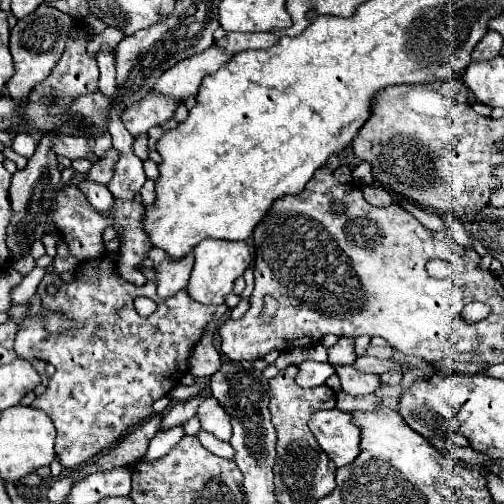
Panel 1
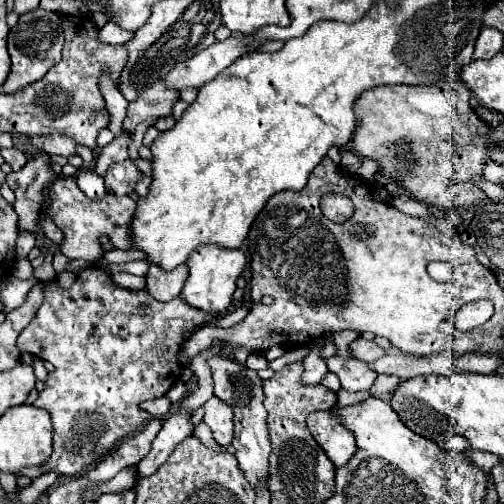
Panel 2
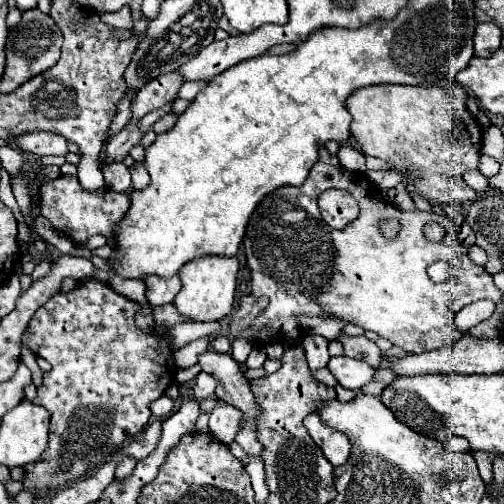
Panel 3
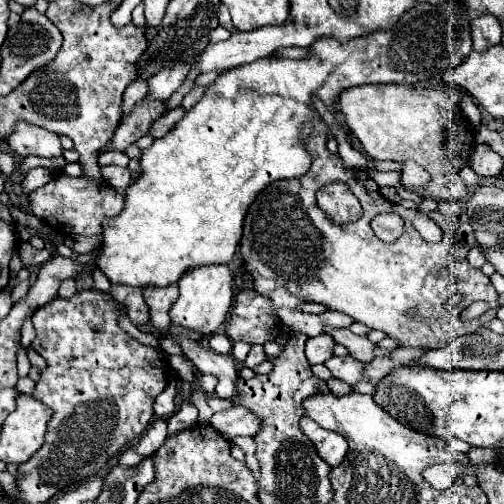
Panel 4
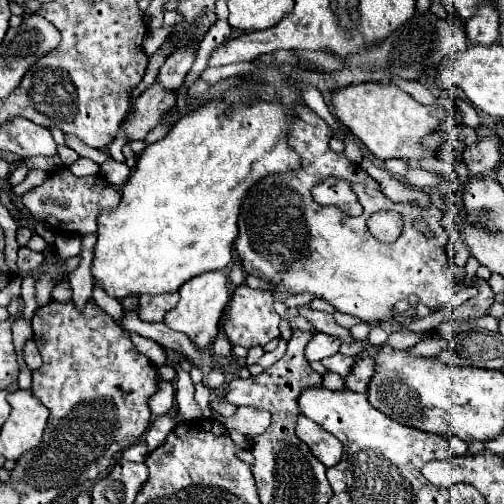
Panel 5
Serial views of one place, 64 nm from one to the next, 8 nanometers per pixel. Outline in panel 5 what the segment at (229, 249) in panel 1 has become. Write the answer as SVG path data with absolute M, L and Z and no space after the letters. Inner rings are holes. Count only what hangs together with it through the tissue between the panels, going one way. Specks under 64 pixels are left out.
M212 270L212 272L204 272L200 276L194 276L190 280L186 280L178 292L180 292L180 302L164 316L164 324L172 330L180 330L180 332L188 334L196 342L196 346L208 348L218 334L218 324L220 324L222 312L230 300L226 272Z

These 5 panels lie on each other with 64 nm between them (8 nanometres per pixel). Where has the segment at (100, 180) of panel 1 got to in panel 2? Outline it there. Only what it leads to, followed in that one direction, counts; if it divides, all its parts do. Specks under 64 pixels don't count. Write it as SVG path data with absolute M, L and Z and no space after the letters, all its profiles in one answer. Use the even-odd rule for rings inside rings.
M124 134L122 138L114 138L108 146L104 146L102 152L100 152L100 156L98 156L98 160L96 160L94 172L98 172L100 176L106 176L106 170L108 170L110 164L126 160L128 158L126 144L128 144L128 134Z

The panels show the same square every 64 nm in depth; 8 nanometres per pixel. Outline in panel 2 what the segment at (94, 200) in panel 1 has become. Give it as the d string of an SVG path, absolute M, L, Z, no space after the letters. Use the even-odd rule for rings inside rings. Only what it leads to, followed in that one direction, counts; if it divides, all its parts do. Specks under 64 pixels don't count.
M80 170L78 172L78 188L92 200L102 200L108 192L104 188L102 176L98 176L94 170Z

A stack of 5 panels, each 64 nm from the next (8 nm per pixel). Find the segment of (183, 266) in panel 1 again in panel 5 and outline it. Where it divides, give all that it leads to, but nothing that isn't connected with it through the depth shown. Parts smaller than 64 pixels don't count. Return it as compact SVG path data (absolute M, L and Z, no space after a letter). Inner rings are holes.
M168 292L168 294L156 294L148 296L142 294L140 298L140 320L144 322L162 322L164 314L176 306L178 302L178 292Z

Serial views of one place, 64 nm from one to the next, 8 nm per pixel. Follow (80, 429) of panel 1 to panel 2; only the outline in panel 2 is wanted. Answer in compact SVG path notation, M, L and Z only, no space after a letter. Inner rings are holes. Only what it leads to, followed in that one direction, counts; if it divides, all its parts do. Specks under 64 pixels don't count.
M90 264L88 268L80 270L68 290L50 288L48 280L42 282L42 290L44 304L32 322L20 332L18 350L54 364L54 372L48 374L46 388L34 402L34 406L44 408L52 416L54 424L54 454L42 468L44 472L58 470L64 476L74 476L102 460L106 456L104 452L110 452L124 436L140 430L142 422L150 418L150 414L144 412L140 404L164 396L182 376L178 354L188 338L188 332L194 332L202 324L214 322L218 316L200 312L198 308L184 304L180 298L160 302L148 296L146 288L122 288L114 284L110 272L100 264ZM142 304L148 304L150 308L142 312Z

